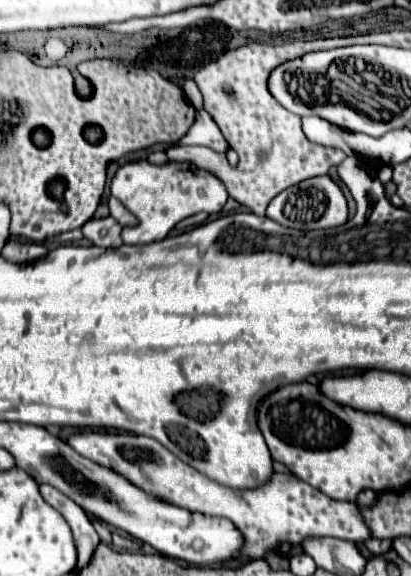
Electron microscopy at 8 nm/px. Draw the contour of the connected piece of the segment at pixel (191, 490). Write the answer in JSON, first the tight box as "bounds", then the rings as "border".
{"bounds":[68,430,370,560],"border":[[[86,430],[78,434],[70,434],[68,444],[84,458],[120,472],[132,484],[140,486],[142,490],[166,502],[172,502],[186,510],[224,516],[232,520],[244,534],[246,560],[264,558],[264,554],[268,550],[274,550],[278,542],[290,542],[294,546],[300,546],[306,536],[336,536],[350,542],[364,542],[366,538],[370,538],[370,532],[362,522],[358,508],[352,502],[332,500],[320,490],[296,478],[294,474],[274,472],[272,480],[266,486],[244,490],[244,492],[236,490],[234,494],[234,490],[212,482],[192,466],[184,464],[180,458],[170,454],[168,448],[164,448],[158,440],[150,436],[108,434],[108,432]]]}

